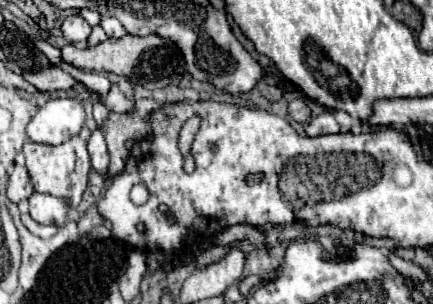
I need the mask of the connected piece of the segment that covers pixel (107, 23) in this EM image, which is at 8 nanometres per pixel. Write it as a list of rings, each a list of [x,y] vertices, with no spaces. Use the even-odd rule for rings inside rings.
[[[102,16],[100,26],[102,26],[104,32],[106,32],[108,36],[112,36],[112,38],[120,38],[120,36],[126,34],[126,30],[122,28],[122,24],[120,24],[114,16]]]

